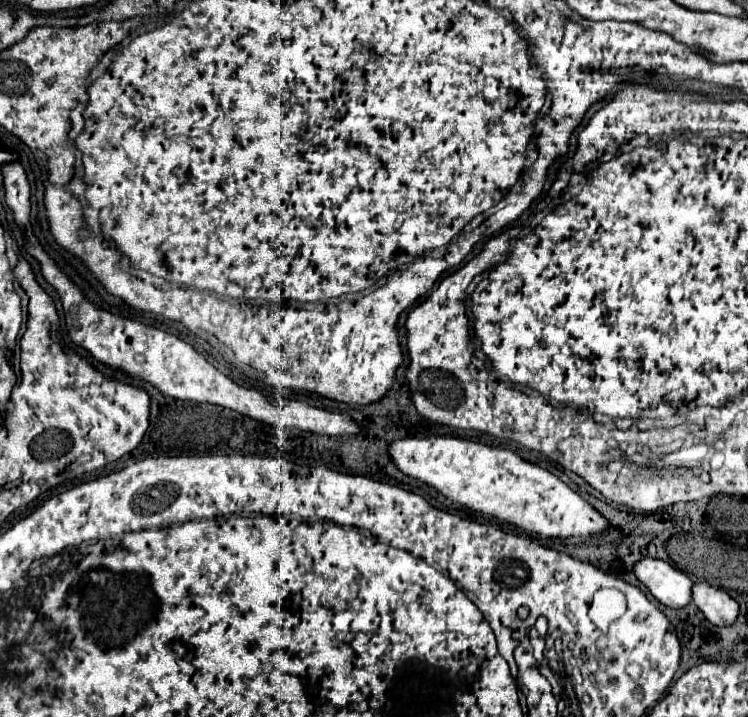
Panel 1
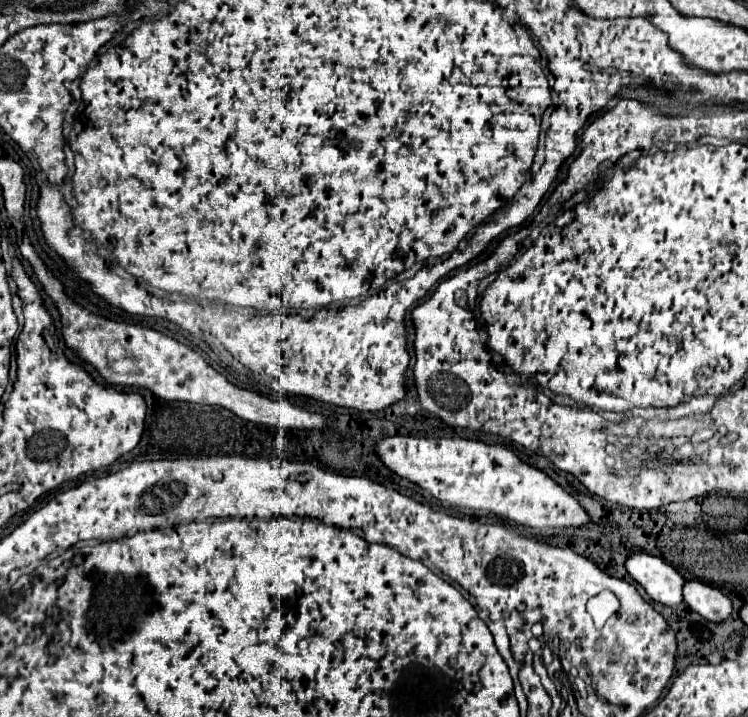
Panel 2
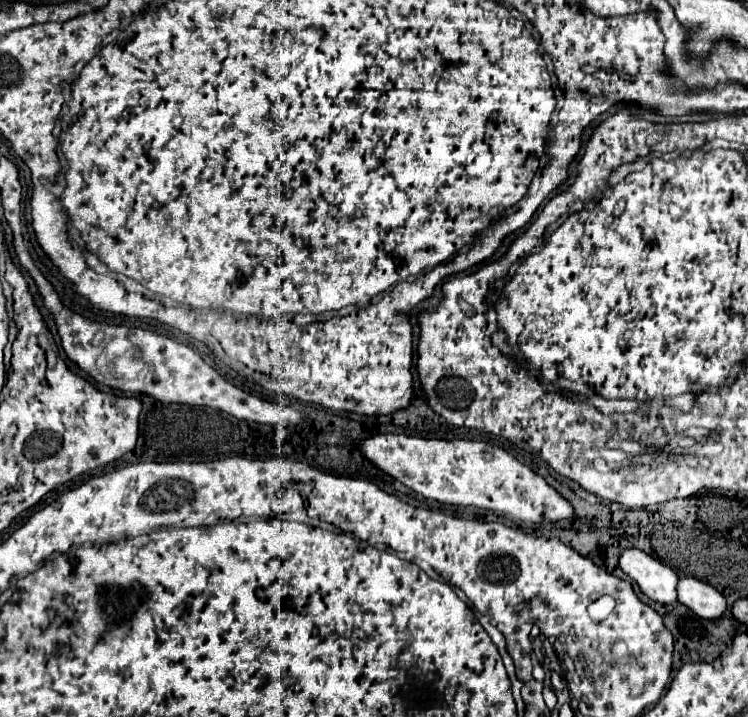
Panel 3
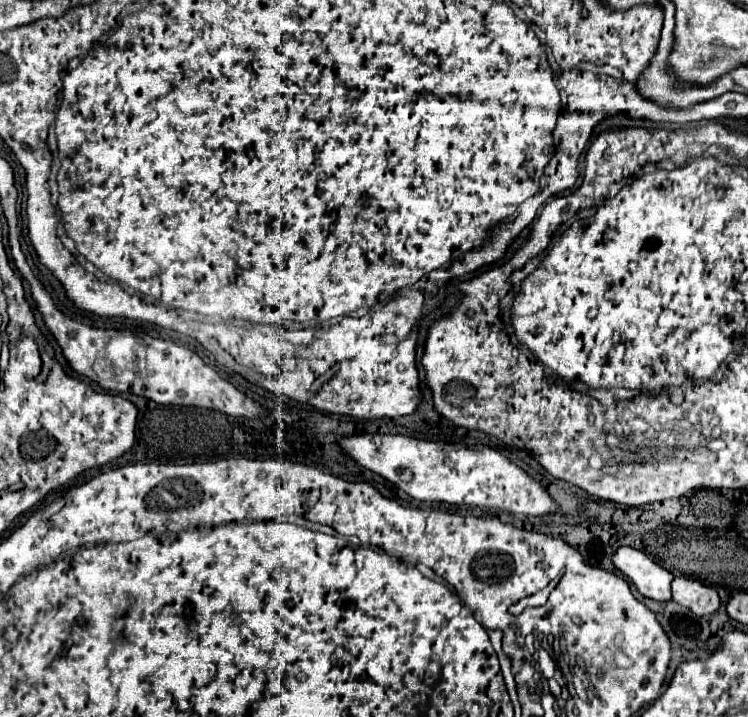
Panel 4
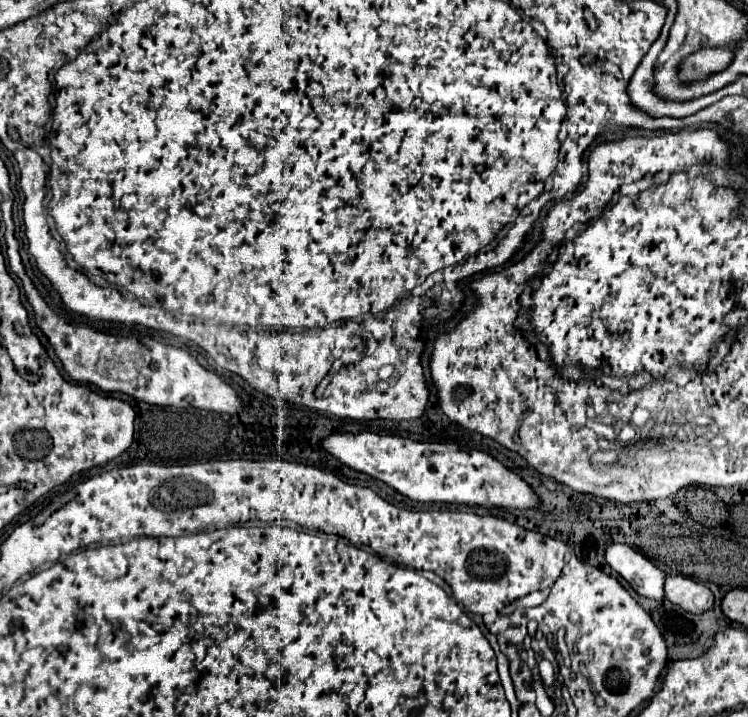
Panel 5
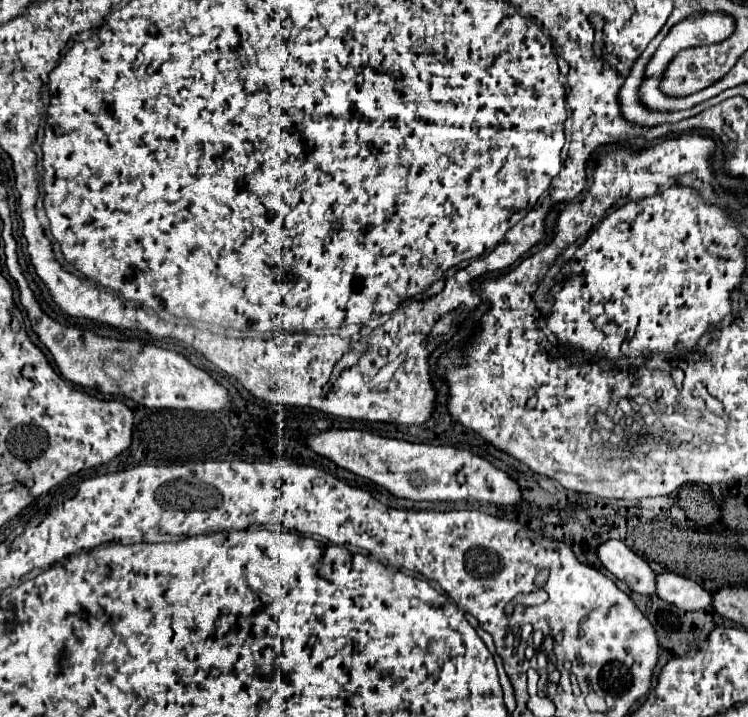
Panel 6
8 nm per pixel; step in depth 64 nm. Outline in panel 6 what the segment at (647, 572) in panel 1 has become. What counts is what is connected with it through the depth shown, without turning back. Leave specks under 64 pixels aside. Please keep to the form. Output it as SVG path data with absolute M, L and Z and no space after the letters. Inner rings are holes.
M606 540L596 548L596 554L600 564L618 580L626 582L632 592L648 596L654 594L656 590L654 570L638 554L634 554L624 542Z

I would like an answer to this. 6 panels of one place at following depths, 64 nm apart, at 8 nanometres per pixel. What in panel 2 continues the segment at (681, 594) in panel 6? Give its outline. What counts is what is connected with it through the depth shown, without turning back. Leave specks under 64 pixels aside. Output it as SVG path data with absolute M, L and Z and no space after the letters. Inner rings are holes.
M686 580L682 594L684 604L710 622L722 622L732 612L732 602L728 600L728 596L712 584L700 580Z

